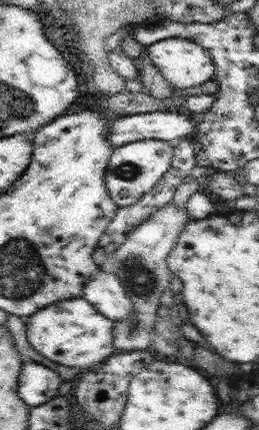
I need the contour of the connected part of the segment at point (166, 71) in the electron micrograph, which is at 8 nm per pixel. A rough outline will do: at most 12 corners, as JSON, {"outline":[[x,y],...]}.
{"outline":[[191,39],[146,47],[148,59],[182,92],[212,79],[215,65]]}

